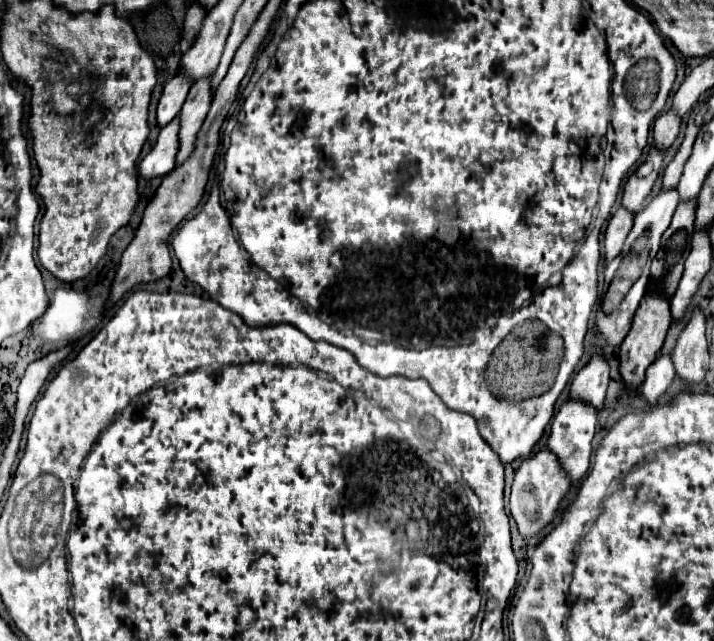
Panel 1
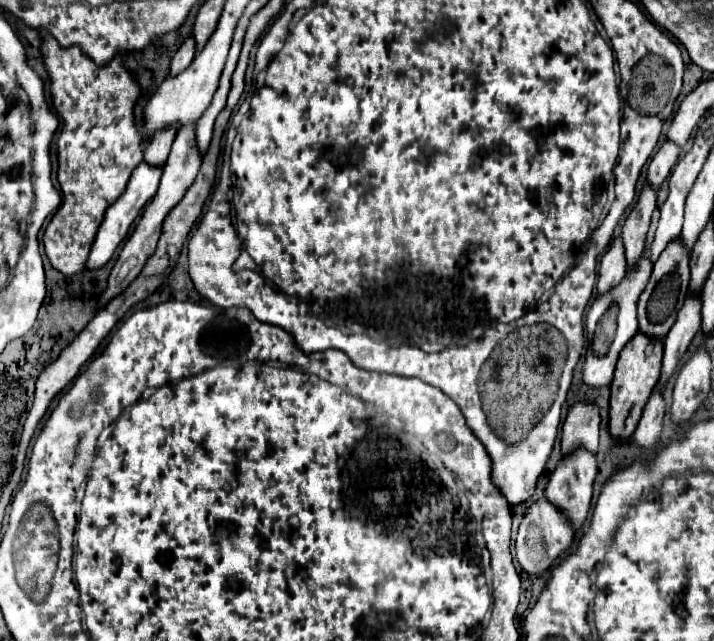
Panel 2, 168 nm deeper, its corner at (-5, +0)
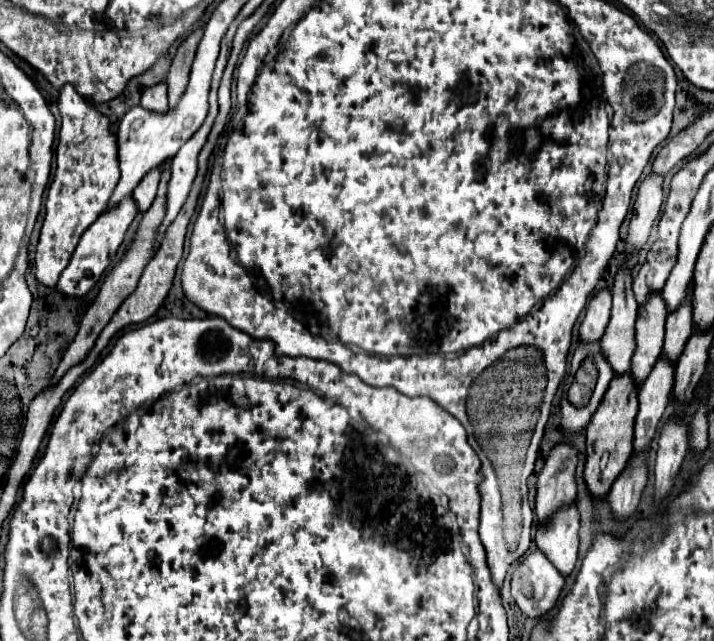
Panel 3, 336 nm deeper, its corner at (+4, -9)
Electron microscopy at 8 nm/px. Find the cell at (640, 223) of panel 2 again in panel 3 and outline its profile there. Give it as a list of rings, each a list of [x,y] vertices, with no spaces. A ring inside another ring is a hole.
[[[621,267],[613,277],[613,309],[607,333],[601,337],[601,351],[609,359],[615,373],[631,371],[635,351],[635,317],[637,301],[633,293],[633,275],[629,267]]]

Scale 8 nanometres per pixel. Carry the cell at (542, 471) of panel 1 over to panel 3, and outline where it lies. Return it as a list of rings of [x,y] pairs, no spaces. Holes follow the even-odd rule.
[[[537,549],[525,553],[521,557],[521,565],[515,565],[511,595],[523,615],[537,619],[553,609],[563,583],[563,575],[553,569],[551,561],[547,561]]]

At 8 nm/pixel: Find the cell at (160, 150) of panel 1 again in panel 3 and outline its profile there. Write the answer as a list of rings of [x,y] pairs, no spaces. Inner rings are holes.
[[[125,197],[125,201],[119,201],[119,205],[115,205],[115,209],[111,209],[111,213],[101,213],[97,217],[97,221],[83,233],[83,237],[71,257],[71,263],[59,277],[57,289],[63,295],[81,297],[99,281],[103,271],[111,265],[111,261],[125,237],[125,231],[131,225],[131,221],[135,219],[135,215],[137,215],[137,201],[133,197]]]

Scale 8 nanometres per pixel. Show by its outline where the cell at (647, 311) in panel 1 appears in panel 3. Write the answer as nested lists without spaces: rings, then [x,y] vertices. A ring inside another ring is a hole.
[[[625,373],[625,375],[615,375],[613,381],[609,383],[609,389],[591,417],[591,423],[587,425],[587,463],[585,463],[585,483],[593,495],[603,497],[615,477],[623,471],[627,457],[633,451],[633,425],[635,425],[635,415],[637,415],[637,385],[635,379]]]

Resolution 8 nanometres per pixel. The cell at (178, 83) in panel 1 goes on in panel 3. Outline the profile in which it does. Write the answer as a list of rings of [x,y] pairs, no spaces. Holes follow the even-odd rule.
[[[159,167],[151,169],[151,173],[147,173],[147,177],[143,177],[143,181],[139,181],[139,185],[135,187],[135,201],[139,205],[139,211],[147,211],[155,199],[155,191],[157,191],[157,185],[159,185]]]

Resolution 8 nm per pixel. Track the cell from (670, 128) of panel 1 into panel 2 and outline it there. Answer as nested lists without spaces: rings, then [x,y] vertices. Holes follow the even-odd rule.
[[[668,140],[658,148],[658,152],[654,154],[650,166],[648,166],[648,184],[652,186],[652,190],[660,190],[662,182],[670,176],[672,168],[678,162],[678,154],[680,148],[676,148],[676,144],[668,144]]]

